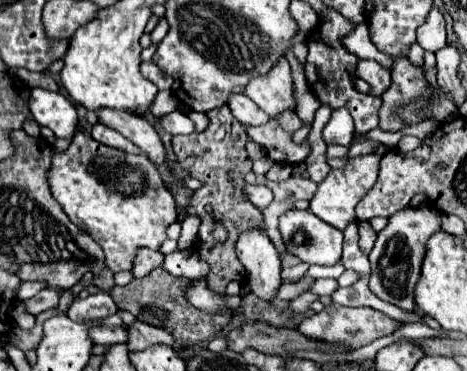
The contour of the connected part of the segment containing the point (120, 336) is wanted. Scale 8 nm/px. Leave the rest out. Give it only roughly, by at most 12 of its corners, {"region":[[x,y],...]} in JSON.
{"region":[[89,326],[89,338],[97,344],[127,342],[125,328]]}

